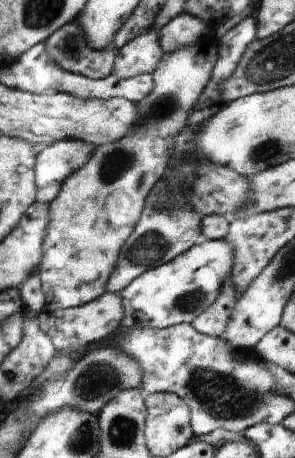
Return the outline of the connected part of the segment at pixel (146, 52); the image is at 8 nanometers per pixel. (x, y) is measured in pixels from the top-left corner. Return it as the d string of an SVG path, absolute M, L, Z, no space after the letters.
M151 29L143 35L135 36L116 55L115 73L122 78L152 74L163 52L159 30Z

